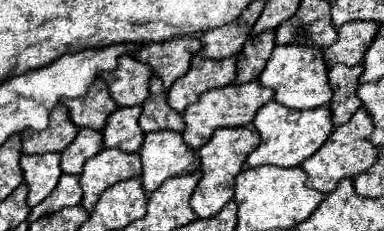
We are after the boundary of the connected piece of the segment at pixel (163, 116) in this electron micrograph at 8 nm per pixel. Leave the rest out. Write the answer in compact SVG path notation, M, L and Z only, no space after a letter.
M154 75L150 79L150 95L142 103L142 115L138 119L138 125L144 133L152 131L184 131L184 121L182 115L176 113L168 103L166 103L166 91L162 87L162 81Z

